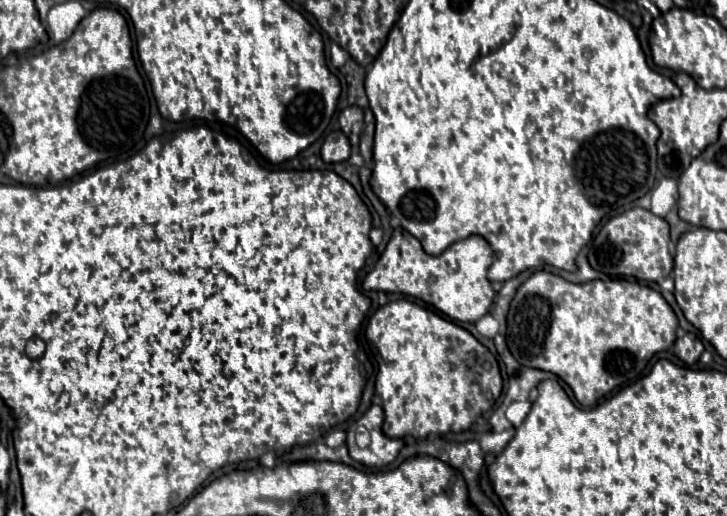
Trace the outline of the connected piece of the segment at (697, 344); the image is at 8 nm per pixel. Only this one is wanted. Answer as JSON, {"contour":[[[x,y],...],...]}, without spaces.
{"contour":[[[686,333],[682,339],[676,339],[674,344],[674,353],[686,363],[686,365],[694,365],[698,363],[698,359],[704,346],[699,338],[692,333]]]}

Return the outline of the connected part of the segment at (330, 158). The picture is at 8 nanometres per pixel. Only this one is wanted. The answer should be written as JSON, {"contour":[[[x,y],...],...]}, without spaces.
{"contour":[[[334,131],[324,139],[324,145],[322,145],[320,153],[322,153],[322,159],[326,163],[346,161],[350,157],[350,143],[348,143],[348,139],[342,131]]]}

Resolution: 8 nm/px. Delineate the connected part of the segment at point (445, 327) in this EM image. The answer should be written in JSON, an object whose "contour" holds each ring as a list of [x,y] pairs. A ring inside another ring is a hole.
{"contour":[[[406,299],[390,301],[380,307],[368,321],[366,339],[374,345],[380,357],[374,387],[376,395],[382,399],[384,409],[382,431],[392,439],[402,439],[406,435],[424,439],[428,435],[466,431],[476,421],[476,417],[496,403],[502,393],[498,361],[472,333]]]}

